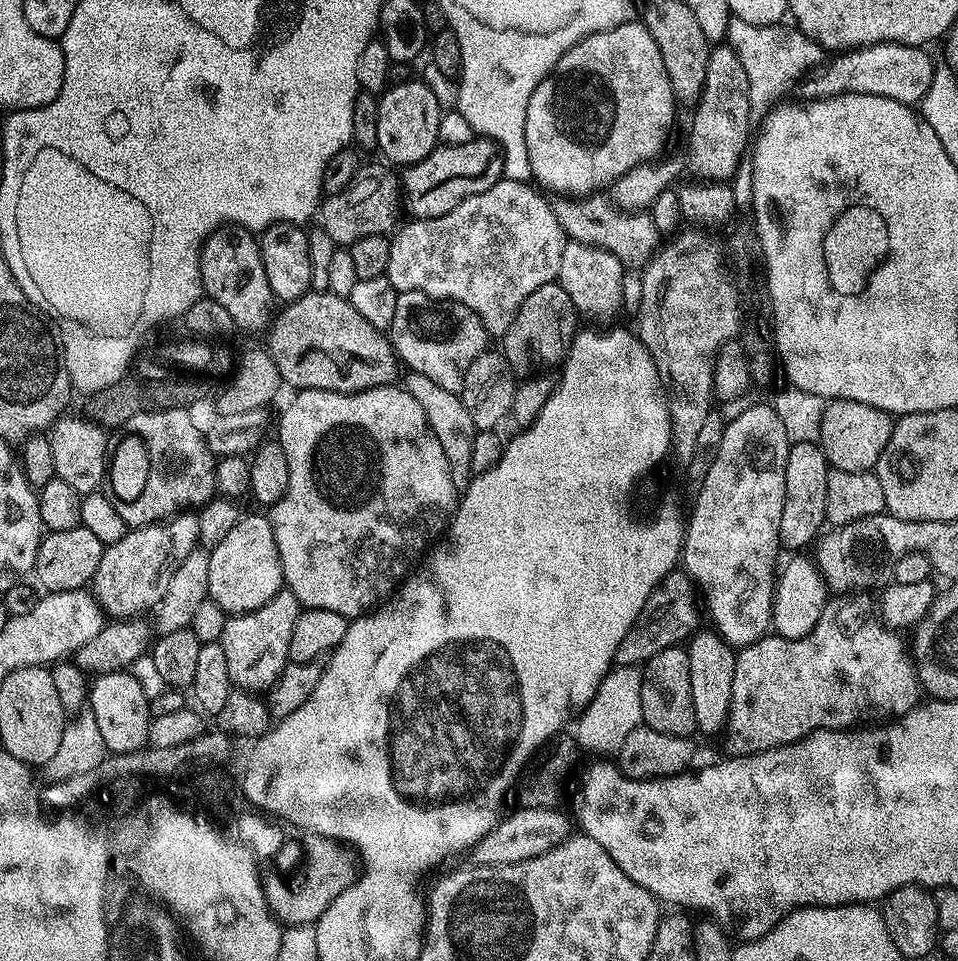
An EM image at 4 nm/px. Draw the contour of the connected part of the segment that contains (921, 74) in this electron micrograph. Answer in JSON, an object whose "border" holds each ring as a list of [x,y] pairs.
{"border":[[[865,44],[863,48],[844,50],[833,55],[836,57],[833,60],[831,57],[815,74],[809,75],[799,85],[800,92],[808,102],[849,92],[894,98],[894,102],[916,106],[926,90],[930,90],[932,81],[934,60],[924,52],[927,51],[923,47],[914,44]]]}

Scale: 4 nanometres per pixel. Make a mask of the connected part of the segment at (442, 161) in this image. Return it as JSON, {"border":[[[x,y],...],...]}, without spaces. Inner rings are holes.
{"border":[[[473,138],[462,146],[440,144],[426,158],[407,165],[402,172],[402,208],[418,220],[450,214],[454,206],[462,206],[466,198],[490,190],[504,175],[504,158],[492,140]]]}

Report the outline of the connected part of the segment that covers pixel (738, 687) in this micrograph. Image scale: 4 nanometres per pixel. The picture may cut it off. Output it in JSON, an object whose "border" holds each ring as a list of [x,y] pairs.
{"border":[[[857,590],[851,594],[836,594],[829,599],[828,605],[822,610],[822,618],[802,638],[782,638],[775,634],[765,634],[761,640],[736,652],[736,665],[734,666],[734,687],[731,690],[730,710],[728,711],[728,723],[726,725],[726,737],[728,736],[729,753],[732,756],[753,756],[766,750],[781,748],[787,744],[797,744],[799,740],[806,739],[814,732],[825,730],[848,730],[859,725],[860,719],[864,722],[884,722],[889,718],[905,716],[912,708],[921,703],[922,681],[918,671],[918,664],[913,653],[904,645],[904,640],[899,631],[893,630],[884,623],[881,613],[878,611],[878,604],[875,599],[871,600],[869,593],[864,590]]]}

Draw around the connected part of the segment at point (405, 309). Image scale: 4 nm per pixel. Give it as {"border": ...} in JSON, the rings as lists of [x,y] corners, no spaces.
{"border":[[[425,292],[399,293],[390,327],[390,339],[403,367],[405,364],[405,369],[418,374],[426,374],[426,378],[438,382],[438,386],[459,393],[462,390],[466,372],[470,370],[470,366],[490,348],[490,344],[488,344],[490,333],[480,320],[480,316],[474,314],[474,310],[470,310],[470,306],[462,306],[462,302],[457,300],[436,300],[433,296],[427,296]]]}

